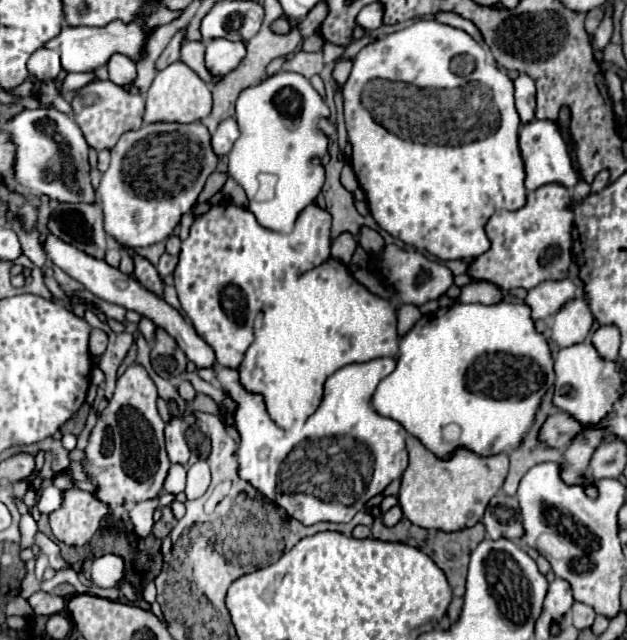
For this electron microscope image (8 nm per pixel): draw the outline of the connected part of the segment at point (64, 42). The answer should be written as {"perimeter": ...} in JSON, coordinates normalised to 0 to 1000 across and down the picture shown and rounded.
{"perimeter":[[[177,34],[167,44],[142,44],[142,41],[100,41],[97,53],[78,66],[72,66],[72,75],[91,78],[97,88],[97,106],[104,113],[145,113],[155,103],[164,103],[174,97],[174,91],[183,81],[193,81],[206,88],[209,94],[219,94],[228,84],[228,69],[238,50],[225,47],[222,38],[196,38],[196,34]]]}

